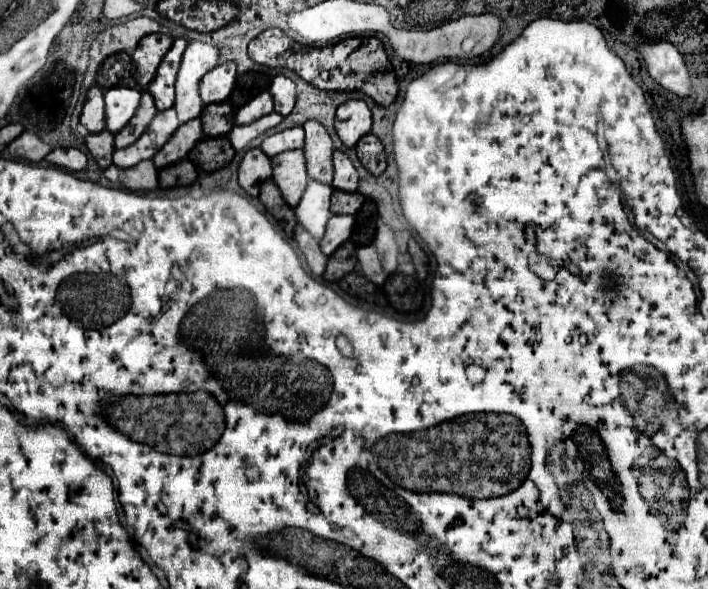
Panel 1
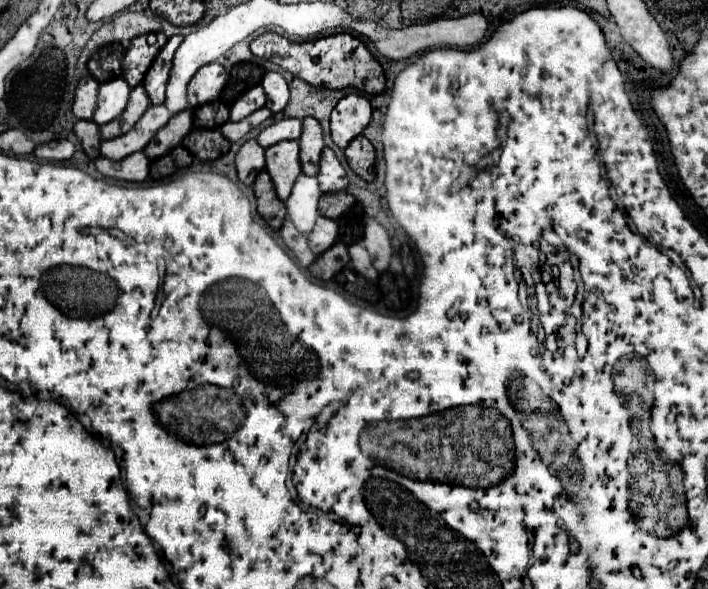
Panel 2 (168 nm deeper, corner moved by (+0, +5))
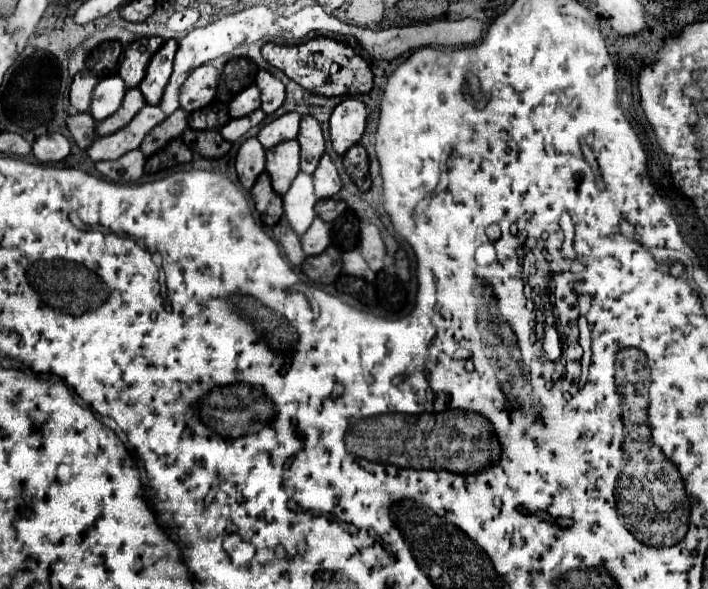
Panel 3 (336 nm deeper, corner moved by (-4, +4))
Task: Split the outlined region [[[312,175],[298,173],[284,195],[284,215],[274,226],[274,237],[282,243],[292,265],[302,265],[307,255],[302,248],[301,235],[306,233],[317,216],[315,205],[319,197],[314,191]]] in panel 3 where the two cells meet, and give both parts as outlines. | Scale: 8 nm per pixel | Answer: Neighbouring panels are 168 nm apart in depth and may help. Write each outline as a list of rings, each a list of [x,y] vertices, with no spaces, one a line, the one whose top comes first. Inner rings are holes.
[[[300,172],[284,195],[284,215],[299,236],[306,233],[317,216],[315,205],[319,197],[316,196],[313,184],[312,175]]]
[[[281,217],[277,225],[274,226],[274,237],[282,243],[282,247],[286,251],[286,257],[290,259],[292,265],[302,265],[304,263],[307,255],[302,248],[301,236],[294,232],[286,217]]]

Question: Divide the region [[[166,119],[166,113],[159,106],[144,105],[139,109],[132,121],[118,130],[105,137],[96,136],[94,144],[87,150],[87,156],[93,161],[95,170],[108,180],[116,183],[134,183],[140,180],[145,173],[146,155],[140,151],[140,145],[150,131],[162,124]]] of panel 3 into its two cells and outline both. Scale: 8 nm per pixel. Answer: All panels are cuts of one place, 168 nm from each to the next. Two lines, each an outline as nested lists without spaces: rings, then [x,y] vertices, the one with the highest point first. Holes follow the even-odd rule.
[[[144,105],[139,109],[132,121],[118,130],[105,137],[96,136],[94,144],[87,150],[87,156],[93,163],[102,160],[115,161],[122,155],[140,148],[144,138],[150,131],[162,124],[166,119],[166,113],[159,106]]]
[[[138,148],[115,161],[97,161],[94,166],[95,170],[108,180],[116,181],[116,183],[134,183],[143,177],[146,160],[146,155]]]

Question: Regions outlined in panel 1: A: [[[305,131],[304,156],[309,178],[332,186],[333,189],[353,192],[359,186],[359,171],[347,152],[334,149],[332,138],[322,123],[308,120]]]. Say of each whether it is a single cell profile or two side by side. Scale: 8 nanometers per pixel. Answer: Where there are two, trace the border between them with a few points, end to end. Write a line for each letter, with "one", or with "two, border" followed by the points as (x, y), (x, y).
A: two, border (335, 151), (332, 154), (334, 169), (331, 180), (332, 185)

